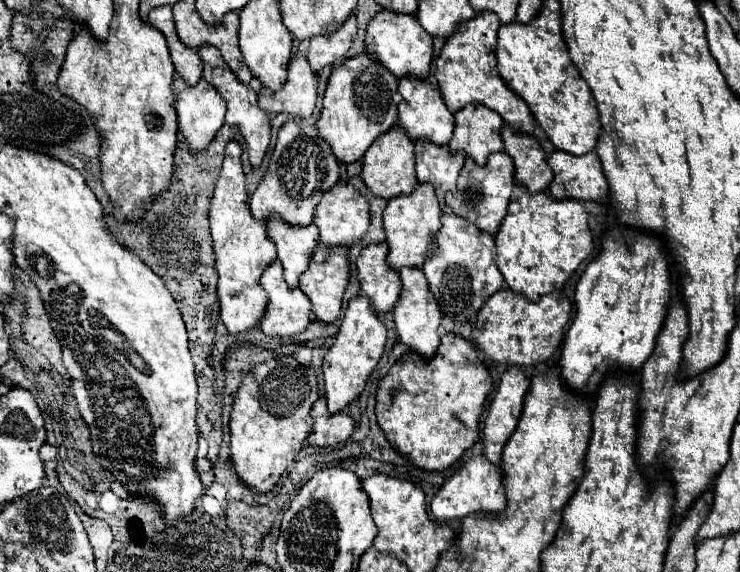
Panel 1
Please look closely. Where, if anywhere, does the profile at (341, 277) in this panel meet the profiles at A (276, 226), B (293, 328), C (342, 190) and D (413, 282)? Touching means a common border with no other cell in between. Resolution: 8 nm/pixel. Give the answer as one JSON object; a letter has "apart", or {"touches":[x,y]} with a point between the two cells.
{"A":{"touches":[307,266]},"B":{"touches":[308,299]},"C":{"touches":[334,245]},"D":"apart"}

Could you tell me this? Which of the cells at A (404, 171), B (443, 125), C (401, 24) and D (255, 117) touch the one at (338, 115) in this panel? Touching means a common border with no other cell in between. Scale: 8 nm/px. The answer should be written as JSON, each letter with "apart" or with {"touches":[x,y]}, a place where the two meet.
{"A":{"touches":[378,137]},"B":{"touches":[399,101]},"C":{"touches":[382,64]},"D":"apart"}

